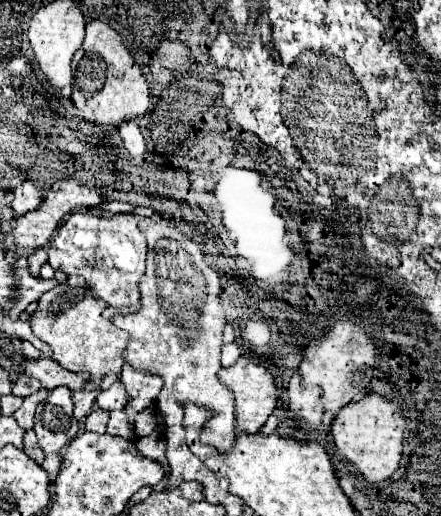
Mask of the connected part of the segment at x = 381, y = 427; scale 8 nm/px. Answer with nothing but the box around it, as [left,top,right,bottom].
[331,393,405,483]

